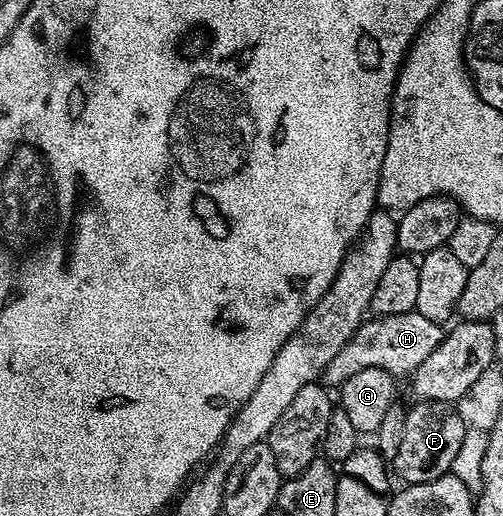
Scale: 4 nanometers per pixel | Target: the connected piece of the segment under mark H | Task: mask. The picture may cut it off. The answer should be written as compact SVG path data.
M416 309L398 316L369 317L356 329L354 336L350 336L346 348L342 348L342 352L330 360L322 375L323 381L329 387L339 388L343 382L350 380L350 376L362 372L362 368L382 368L394 376L411 375L418 364L422 364L422 360L426 360L426 356L438 348L445 333L441 323L426 319Z

